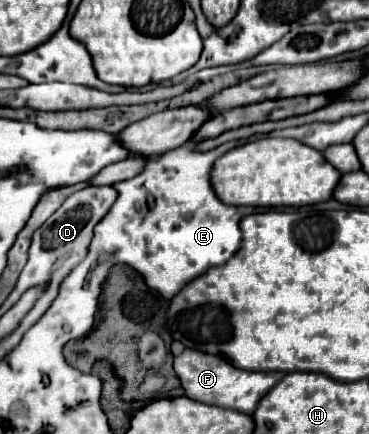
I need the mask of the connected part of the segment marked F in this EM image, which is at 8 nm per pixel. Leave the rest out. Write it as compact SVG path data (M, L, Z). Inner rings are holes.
M185 349L179 357L175 357L175 373L181 379L181 385L185 389L185 395L207 403L207 405L217 405L217 407L225 407L225 409L235 409L241 413L251 415L259 403L259 399L275 385L279 383L279 379L283 379L285 373L279 371L271 371L271 373L261 373L261 371L245 371L245 369L237 369L231 363L223 361L221 357L213 357L201 351L193 351L193 349Z

